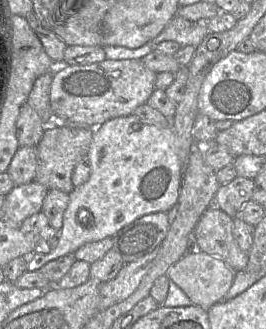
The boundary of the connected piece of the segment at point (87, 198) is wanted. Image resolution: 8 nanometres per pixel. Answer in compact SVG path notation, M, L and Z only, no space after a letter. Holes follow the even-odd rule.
M135 114L110 119L94 129L93 140L91 142L87 157L91 163L91 175L86 183L76 188L74 187L72 192L69 194L70 201L63 216L62 228L58 233L59 243L57 247L48 254L34 252L32 255L30 255L28 257L27 271L33 272L40 270L45 264L52 260L58 259L70 253L75 253L81 246L86 243L96 242L108 237L114 237L114 235L124 226L128 225L141 216L155 212L168 212L174 207L178 200L183 177L183 165L175 151L175 132L172 126L157 127L155 125L145 124ZM80 209L87 209L93 215L93 219L90 221L90 223L82 224L79 222L78 212Z

